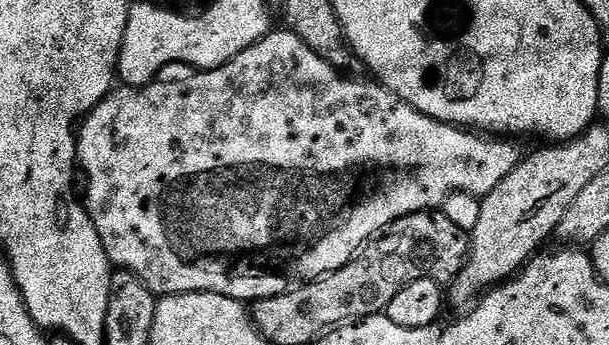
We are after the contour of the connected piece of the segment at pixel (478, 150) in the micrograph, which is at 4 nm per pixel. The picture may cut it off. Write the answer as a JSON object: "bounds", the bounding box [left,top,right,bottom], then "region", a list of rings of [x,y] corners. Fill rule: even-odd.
{"bounds":[76,30,523,302],"region":[[[270,30],[266,32],[259,42],[247,46],[247,50],[243,50],[243,54],[239,54],[234,60],[218,68],[197,70],[189,74],[193,76],[185,76],[182,80],[165,80],[166,78],[161,78],[154,83],[145,85],[144,88],[114,87],[113,91],[102,98],[93,107],[92,112],[80,121],[79,131],[76,133],[77,164],[80,171],[81,168],[85,171],[85,180],[89,183],[85,188],[85,196],[83,192],[83,203],[89,212],[91,222],[95,222],[95,230],[99,230],[99,242],[103,242],[103,250],[107,250],[107,258],[114,269],[121,270],[121,268],[126,268],[129,271],[126,273],[132,274],[136,279],[140,280],[158,297],[178,296],[184,292],[214,292],[220,296],[226,296],[232,300],[240,300],[242,302],[275,298],[279,294],[289,291],[291,287],[291,281],[281,272],[286,272],[289,276],[301,275],[300,279],[305,282],[318,280],[319,277],[326,276],[328,272],[334,272],[350,264],[366,244],[392,228],[398,220],[407,218],[416,212],[431,212],[440,209],[444,205],[445,199],[453,192],[466,192],[478,198],[491,194],[491,190],[495,190],[495,186],[499,186],[499,182],[503,182],[503,178],[507,178],[507,174],[511,174],[511,170],[515,170],[517,163],[523,159],[523,152],[520,152],[513,145],[516,143],[512,139],[494,138],[492,135],[478,134],[476,131],[466,130],[464,127],[455,124],[439,122],[435,118],[415,110],[407,102],[403,102],[403,98],[399,98],[393,92],[388,92],[383,85],[374,82],[372,79],[354,78],[344,72],[340,72],[337,68],[332,68],[330,64],[323,62],[323,58],[319,58],[319,54],[315,54],[315,50],[311,50],[311,46],[307,46],[307,42],[300,40],[294,32],[288,30],[280,31]]]}

